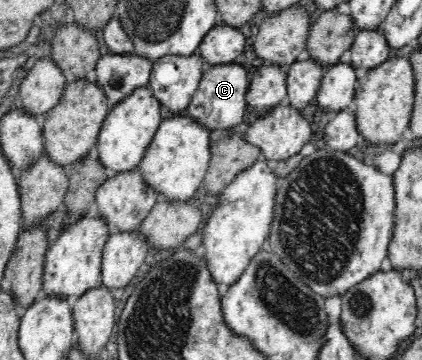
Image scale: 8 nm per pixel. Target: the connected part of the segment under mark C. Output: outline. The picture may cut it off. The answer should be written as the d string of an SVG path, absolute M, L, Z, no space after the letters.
M239 64L210 68L203 73L199 88L186 108L187 114L194 122L209 129L213 139L227 135L233 129L245 126L244 117L247 108L245 96L249 86L247 72Z

